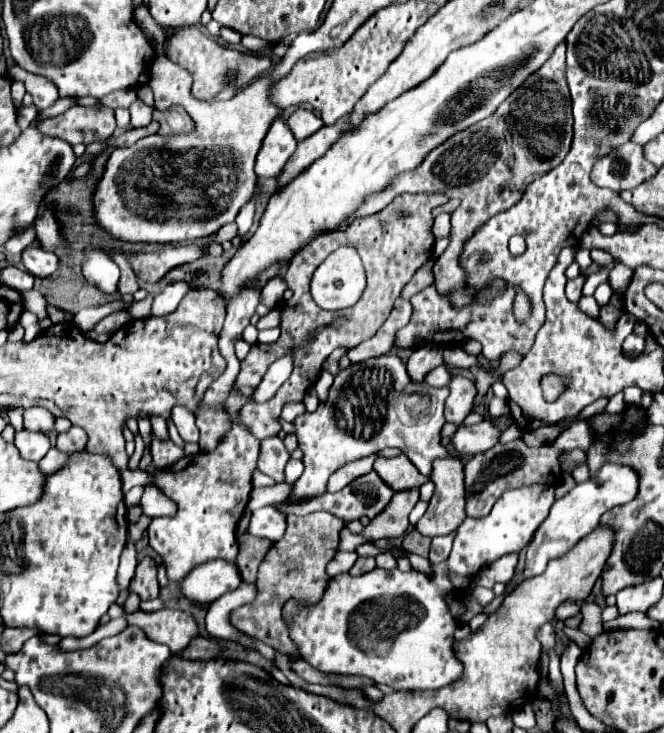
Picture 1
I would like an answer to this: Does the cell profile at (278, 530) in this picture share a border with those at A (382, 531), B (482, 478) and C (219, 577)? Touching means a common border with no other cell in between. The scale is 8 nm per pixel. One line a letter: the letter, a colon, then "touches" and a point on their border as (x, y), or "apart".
A: apart
B: apart
C: apart

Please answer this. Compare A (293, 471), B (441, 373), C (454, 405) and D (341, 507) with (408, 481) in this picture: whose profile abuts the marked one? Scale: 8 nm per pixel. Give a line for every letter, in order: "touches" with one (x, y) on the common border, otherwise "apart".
A: apart
B: apart
C: apart
D: touches (384, 480)

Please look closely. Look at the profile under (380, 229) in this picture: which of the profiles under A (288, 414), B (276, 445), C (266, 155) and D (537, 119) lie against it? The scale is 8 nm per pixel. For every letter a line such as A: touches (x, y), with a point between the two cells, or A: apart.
A: touches (286, 403)
B: touches (269, 438)
C: apart
D: touches (363, 217)

